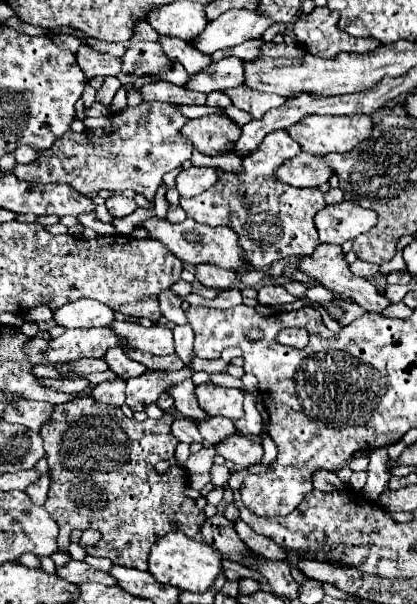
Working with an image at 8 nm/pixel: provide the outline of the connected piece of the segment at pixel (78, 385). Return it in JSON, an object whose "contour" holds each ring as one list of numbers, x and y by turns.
{"contour":[[43,378,43,382,57,388,57,390,65,390,65,392,87,392,89,390,89,380,85,380,85,378,81,378,81,380,65,380,65,382]]}

